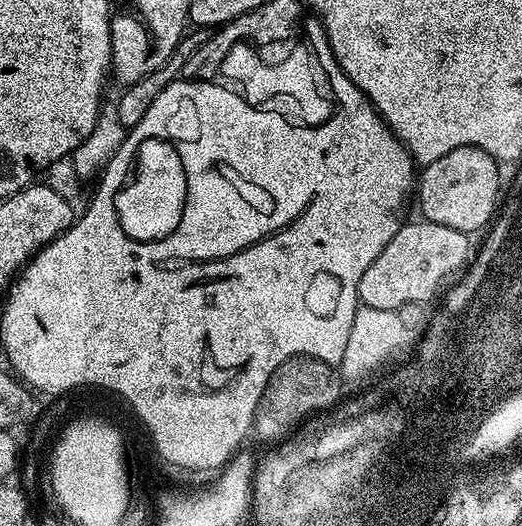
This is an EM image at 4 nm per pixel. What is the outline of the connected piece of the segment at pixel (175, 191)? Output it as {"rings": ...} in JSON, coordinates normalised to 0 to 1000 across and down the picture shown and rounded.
{"rings":[[[299,260],[282,264],[261,283],[253,314],[255,331],[249,337],[245,331],[222,371],[222,409],[232,437],[264,462],[308,458],[343,432],[358,371],[358,333],[351,325],[351,310],[328,270]]]}

